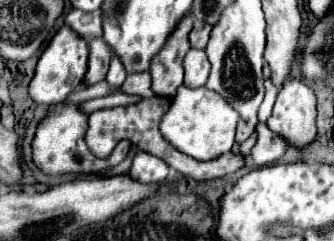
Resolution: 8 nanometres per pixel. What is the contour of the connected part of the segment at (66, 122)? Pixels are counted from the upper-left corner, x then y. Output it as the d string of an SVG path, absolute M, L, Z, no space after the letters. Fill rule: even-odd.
M56 105L56 109L52 113L48 113L44 121L40 121L38 131L34 135L34 141L32 141L32 161L34 161L34 165L44 175L56 177L56 175L70 175L70 173L98 175L98 173L118 165L118 161L124 161L124 157L130 149L128 141L120 141L114 147L114 151L110 153L110 157L98 159L96 155L92 155L92 151L84 143L86 127L88 127L88 117L84 113L80 113L76 109L76 105Z

